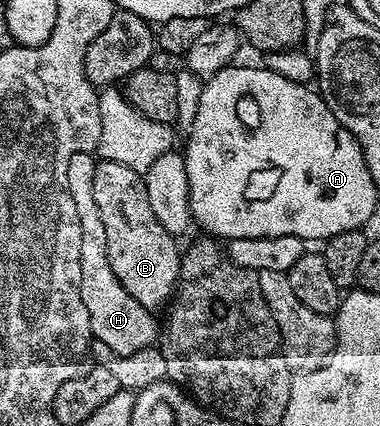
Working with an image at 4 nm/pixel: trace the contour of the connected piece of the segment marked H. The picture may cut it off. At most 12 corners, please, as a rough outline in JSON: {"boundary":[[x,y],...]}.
{"boundary":[[91,153],[66,180],[82,224],[92,337],[122,356],[158,338],[157,315],[122,288],[94,204]]}

